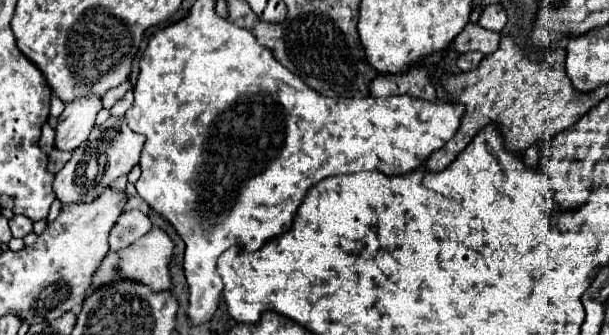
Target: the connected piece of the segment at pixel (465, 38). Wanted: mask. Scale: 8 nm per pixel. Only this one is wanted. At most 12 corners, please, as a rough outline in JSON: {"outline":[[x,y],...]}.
{"outline":[[468,23],[454,39],[458,53],[494,53],[500,35]]}

